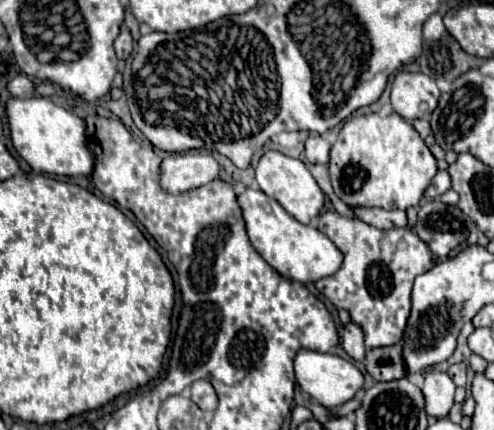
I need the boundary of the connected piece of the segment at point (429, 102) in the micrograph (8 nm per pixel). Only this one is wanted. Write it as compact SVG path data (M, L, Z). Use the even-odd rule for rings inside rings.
M400 71L394 77L390 101L394 111L400 113L406 121L430 119L434 107L438 105L440 89L436 81L424 73Z

